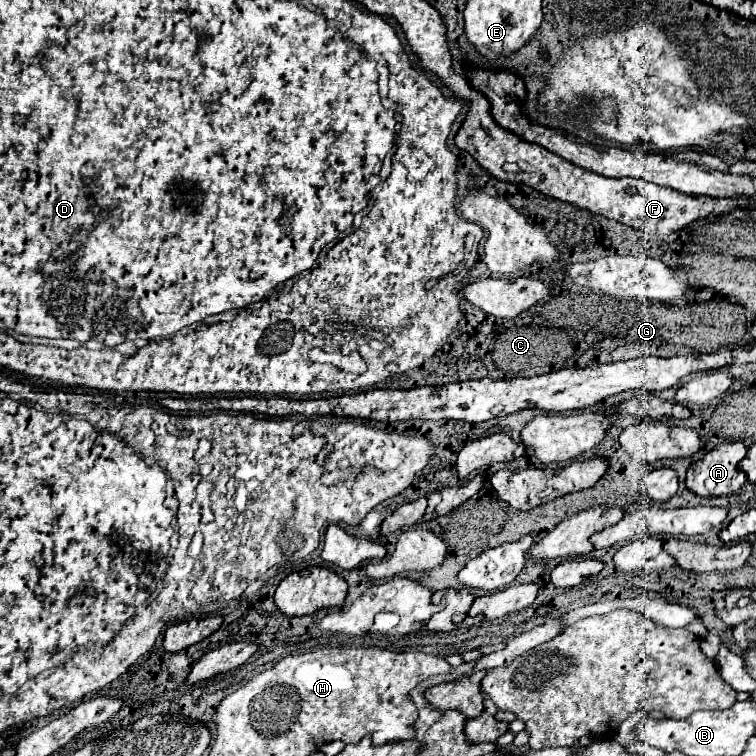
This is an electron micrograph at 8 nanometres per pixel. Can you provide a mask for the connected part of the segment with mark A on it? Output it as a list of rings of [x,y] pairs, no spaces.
[[[740,442],[718,444],[704,458],[690,464],[686,486],[698,496],[722,496],[740,490],[748,480],[740,470],[744,456],[746,446]]]

